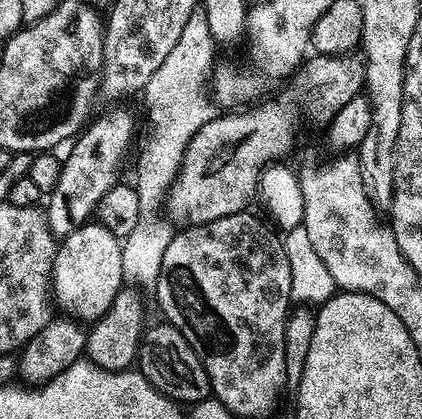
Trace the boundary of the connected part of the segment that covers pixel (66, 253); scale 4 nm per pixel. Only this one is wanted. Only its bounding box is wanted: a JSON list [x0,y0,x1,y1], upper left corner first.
[50,222,125,322]

